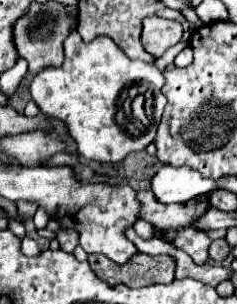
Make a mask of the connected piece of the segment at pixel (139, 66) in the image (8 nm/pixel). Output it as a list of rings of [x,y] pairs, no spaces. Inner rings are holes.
[[[77,29],[65,39],[65,61],[61,67],[45,67],[41,73],[37,73],[31,81],[31,97],[45,113],[47,117],[57,117],[67,123],[67,129],[77,143],[79,155],[85,159],[95,161],[121,161],[131,151],[145,149],[157,133],[159,115],[165,108],[165,96],[161,93],[163,87],[163,75],[161,71],[143,61],[129,59],[115,43],[113,39],[107,39],[101,35],[99,39],[93,39],[85,43]],[[131,83],[147,83],[151,87],[151,101],[145,109],[147,121],[137,121],[133,117],[133,129],[135,133],[127,131],[125,127],[117,125],[117,99],[121,91]]]

